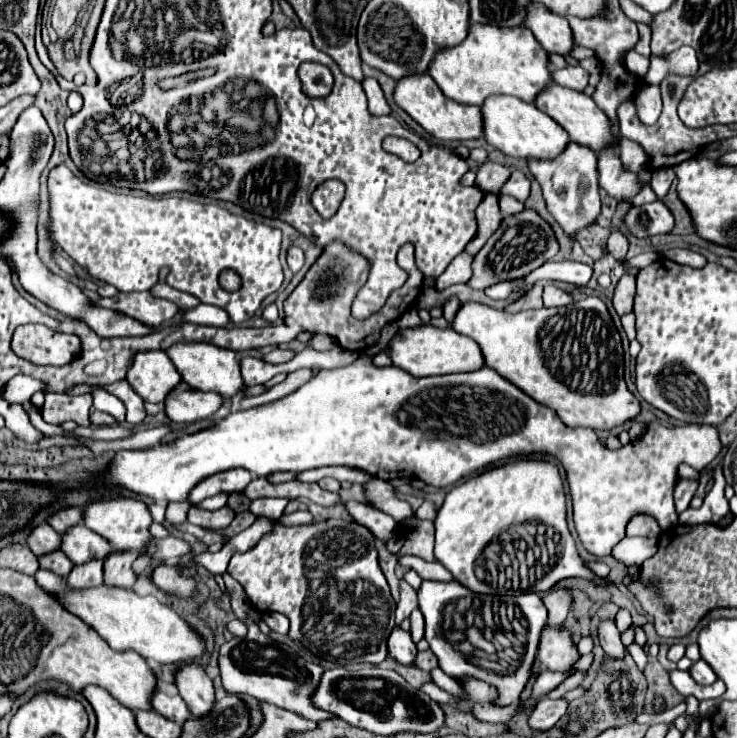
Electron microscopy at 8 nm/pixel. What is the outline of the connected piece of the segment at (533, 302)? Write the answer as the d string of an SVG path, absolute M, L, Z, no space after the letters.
M535 284L523 298L519 298L515 304L507 306L505 310L507 312L521 312L521 310L531 310L531 308L541 308L543 306L541 292L543 292L543 286L541 284Z

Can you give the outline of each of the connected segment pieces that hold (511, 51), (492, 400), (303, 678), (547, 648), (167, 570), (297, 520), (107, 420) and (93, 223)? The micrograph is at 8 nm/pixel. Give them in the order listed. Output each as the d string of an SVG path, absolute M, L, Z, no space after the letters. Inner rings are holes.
M471 24L467 38L457 46L441 48L431 60L427 72L447 98L473 106L481 106L483 98L489 94L511 94L525 102L533 102L535 94L551 84L547 52L525 26L497 28Z
M397 320L389 326L383 326L379 340L365 352L361 352L361 358L357 358L353 364L335 370L321 370L299 390L277 402L233 412L219 424L191 436L181 436L171 444L159 444L151 450L141 452L115 454L115 462L109 466L103 480L115 486L129 488L131 492L161 504L187 500L191 488L197 482L231 468L247 468L255 476L269 476L273 472L285 470L303 472L319 466L349 466L381 480L407 476L419 478L433 488L445 488L493 464L495 460L545 452L555 456L567 472L573 500L573 520L581 544L593 556L603 558L609 556L613 546L625 538L625 528L629 520L637 514L653 516L661 532L676 526L678 514L673 506L673 490L679 480L679 464L689 464L691 468L701 470L721 452L717 428L713 426L683 424L665 428L657 422L647 424L647 430L627 446L621 446L619 450L609 450L605 444L599 442L597 434L591 428L565 426L555 412L529 398L525 392L521 392L517 386L495 374L495 370L487 366L475 372L429 378L415 378L397 366L377 368L373 364L373 356L385 348L385 344L395 336L397 330Z
M255 622L243 640L227 640L219 648L217 662L221 670L223 688L229 694L249 694L279 708L299 710L299 714L307 714L307 718L315 718L315 722L333 718L329 714L323 714L323 710L315 710L315 706L311 706L311 690L315 690L315 686L319 684L319 678L325 668L299 658L289 646L271 640L257 628Z
M559 626L559 628L543 628L543 638L539 644L539 654L533 666L533 676L541 674L543 670L569 670L575 660L579 660L579 652L575 644L571 642L571 634Z
M157 566L153 572L153 582L165 592L165 594L177 594L181 598L187 598L195 594L195 580L185 574L185 568L179 566Z
M297 510L297 512L293 512L293 514L285 514L285 516L281 516L279 518L279 522L281 524L311 524L313 522L313 516L311 516L311 512L307 512L307 510Z
M91 408L91 424L95 424L95 426L113 426L113 418L105 412L99 412L97 408Z
M57 166L49 172L49 238L59 244L79 266L87 268L89 270L89 276L93 280L105 280L107 284L115 286L119 292L143 292L143 290L151 290L159 278L159 270L163 266L169 266L171 272L167 276L167 284L179 292L187 292L195 298L199 298L199 302L203 304L213 304L213 306L219 306L223 308L227 314L229 314L229 322L233 324L241 324L245 320L249 320L261 306L263 298L267 298L269 294L273 294L281 284L283 284L283 268L281 268L281 260L279 260L279 252L281 252L281 230L279 228L273 228L273 226L267 226L267 224L261 224L261 222L253 222L253 220L247 220L243 216L237 216L237 214L231 214L227 208L221 208L217 204L201 204L201 202L195 202L195 200L187 200L187 198L137 198L137 196L131 196L131 194L115 194L115 192L109 192L109 190L103 190L103 188L95 188L95 186L89 186L85 182L81 182L77 176L71 174L71 170L67 166ZM223 270L233 270L239 274L241 278L241 288L239 290L223 290L221 284L219 284L219 274Z

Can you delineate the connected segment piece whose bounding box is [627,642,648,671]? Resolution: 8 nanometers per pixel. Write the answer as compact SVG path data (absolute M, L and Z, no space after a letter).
M635 642L631 643L628 647L628 652L634 659L635 663L639 667L641 671L644 670L647 662L648 662L648 656L643 648L641 648L638 644Z

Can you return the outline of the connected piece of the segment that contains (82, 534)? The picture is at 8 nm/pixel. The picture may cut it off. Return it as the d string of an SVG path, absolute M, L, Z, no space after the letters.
M77 524L61 534L61 550L73 564L83 564L91 558L103 560L111 552L111 546L103 536L87 530L85 524Z

